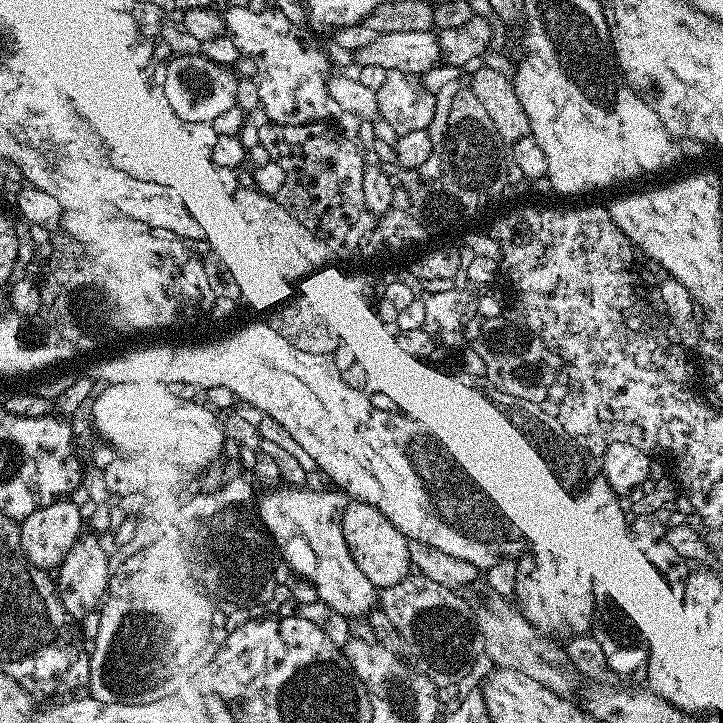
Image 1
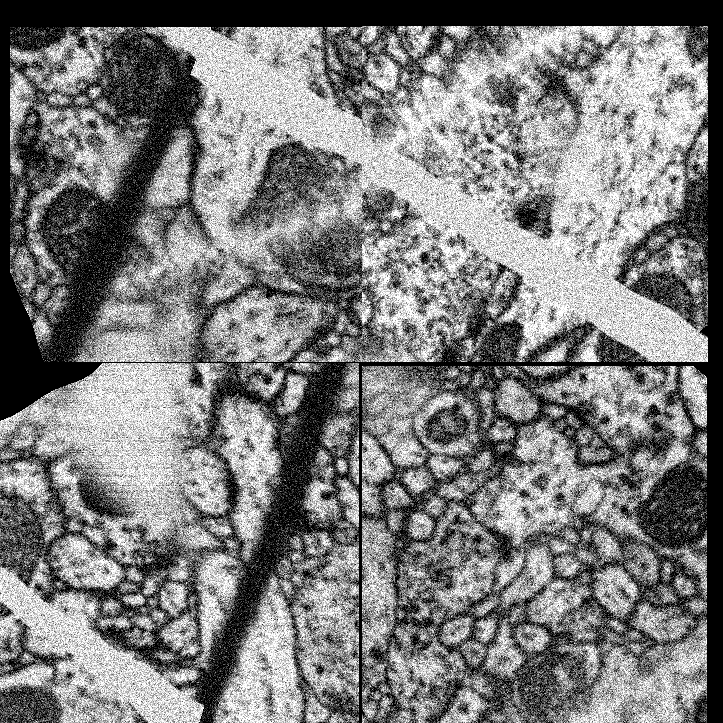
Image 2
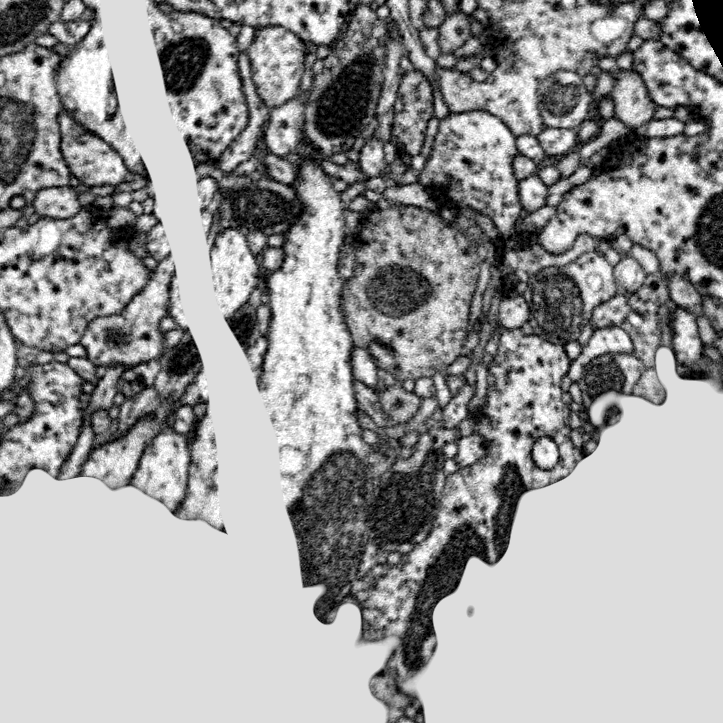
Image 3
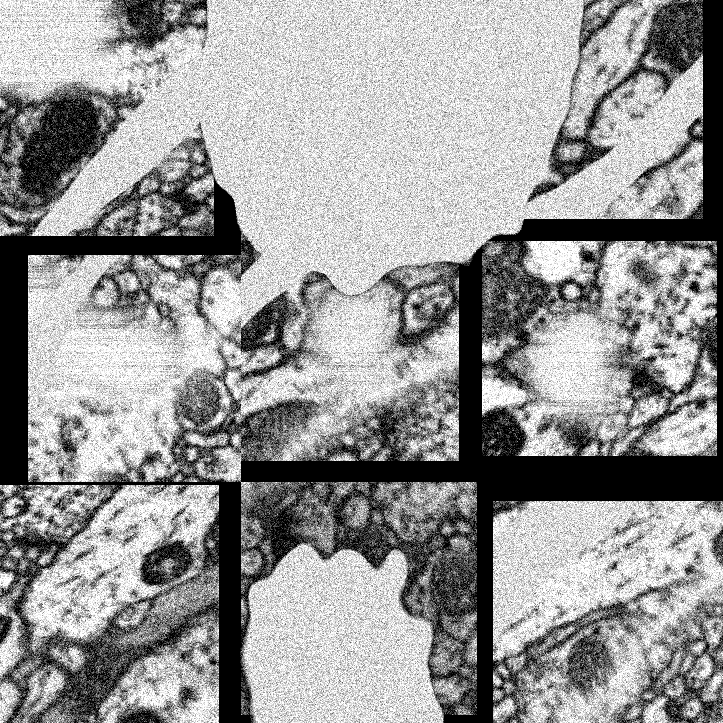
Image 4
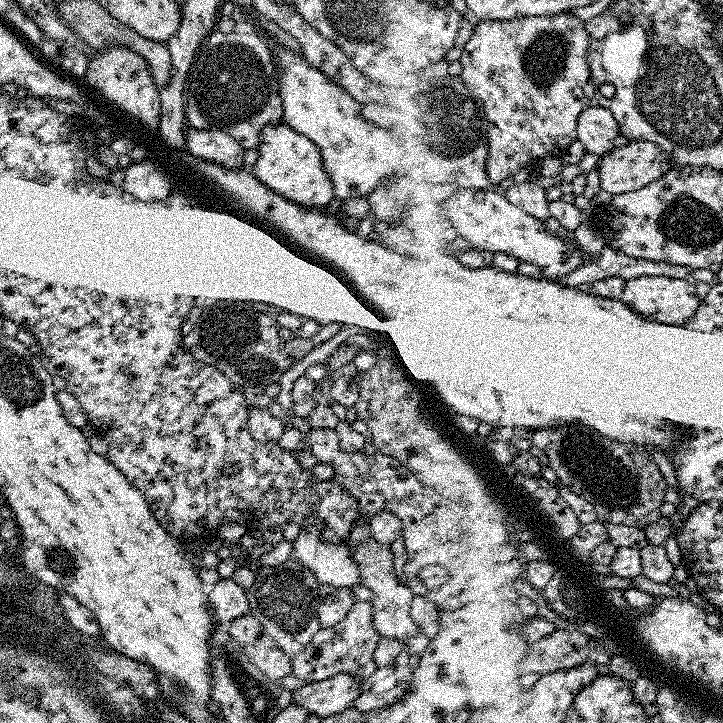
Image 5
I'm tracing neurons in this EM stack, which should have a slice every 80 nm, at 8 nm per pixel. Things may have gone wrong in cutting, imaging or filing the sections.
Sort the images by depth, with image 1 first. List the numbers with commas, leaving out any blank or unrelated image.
1, 2, 5, 4, 3

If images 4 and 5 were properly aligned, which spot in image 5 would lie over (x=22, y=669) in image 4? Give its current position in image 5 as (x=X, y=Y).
(x=193, y=691)

